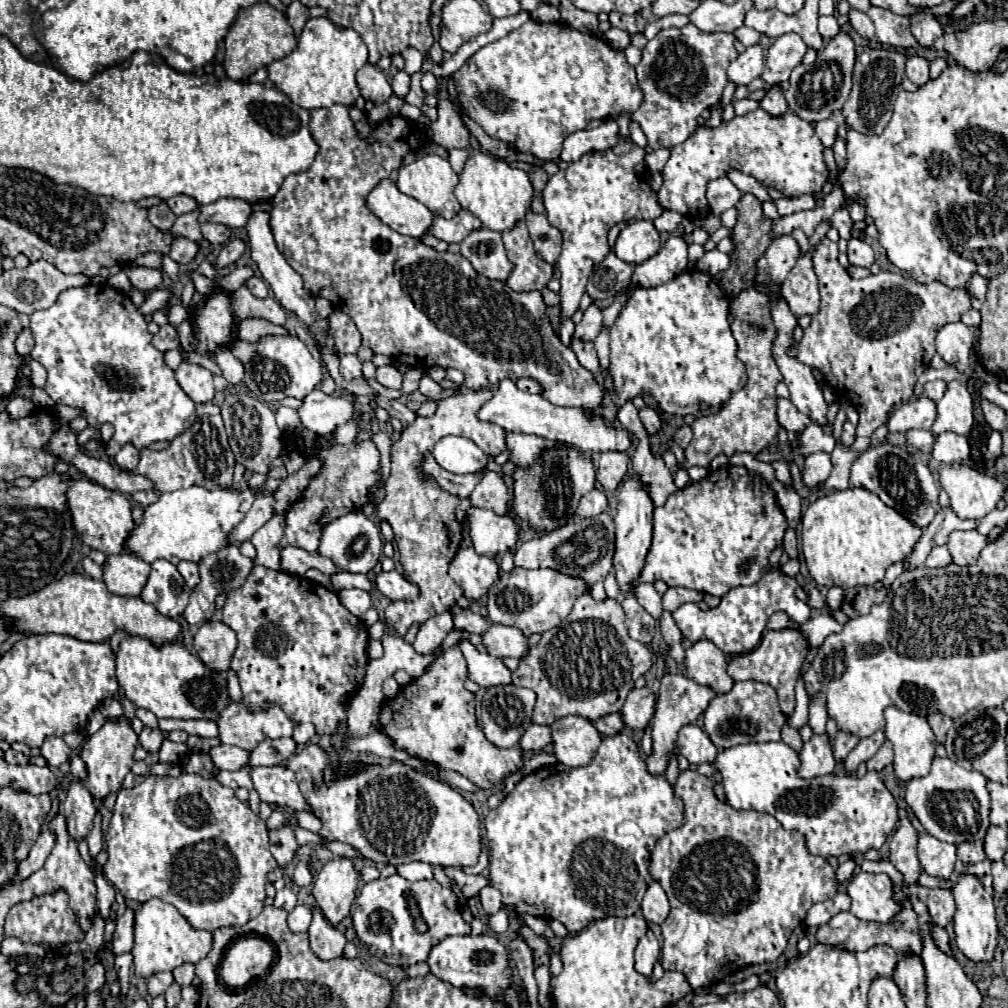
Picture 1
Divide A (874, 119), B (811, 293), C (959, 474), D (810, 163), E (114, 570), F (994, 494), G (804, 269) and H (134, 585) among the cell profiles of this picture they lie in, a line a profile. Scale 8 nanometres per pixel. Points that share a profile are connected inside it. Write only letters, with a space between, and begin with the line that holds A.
A
B G
C F
D
E H

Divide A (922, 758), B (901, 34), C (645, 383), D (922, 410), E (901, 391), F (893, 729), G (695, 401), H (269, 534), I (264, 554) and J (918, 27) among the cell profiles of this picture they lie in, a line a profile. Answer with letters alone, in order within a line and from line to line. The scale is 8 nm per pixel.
A F
B
C G
D
E
H I
J

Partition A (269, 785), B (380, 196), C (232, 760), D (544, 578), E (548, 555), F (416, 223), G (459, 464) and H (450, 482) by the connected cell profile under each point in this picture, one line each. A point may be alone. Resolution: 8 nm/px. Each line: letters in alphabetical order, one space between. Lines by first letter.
A
B F
C
D
E
G
H

